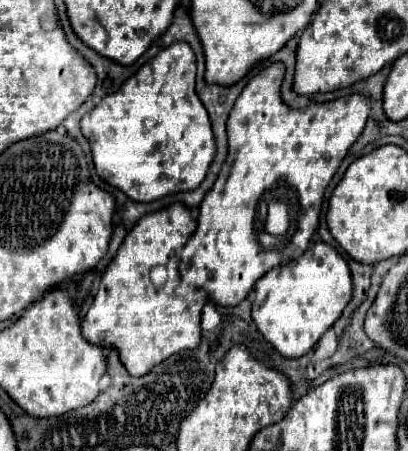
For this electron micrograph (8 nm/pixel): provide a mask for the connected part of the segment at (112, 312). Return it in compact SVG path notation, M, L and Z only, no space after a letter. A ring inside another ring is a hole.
M181 202L139 218L103 272L99 292L83 318L85 338L117 348L131 376L143 376L171 354L201 344L201 310L207 304L207 292L203 288L189 288L179 276L181 250L195 232L195 226L191 210ZM159 264L169 270L163 288L155 288L149 278L151 268Z

